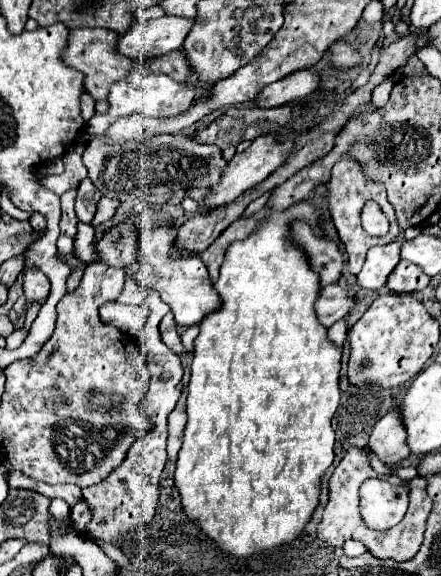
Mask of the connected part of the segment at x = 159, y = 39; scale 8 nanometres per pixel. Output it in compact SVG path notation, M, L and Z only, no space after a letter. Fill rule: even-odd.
M162 16L158 20L136 20L132 28L120 36L118 52L132 60L150 60L172 50L180 50L184 38L192 30L190 18Z

